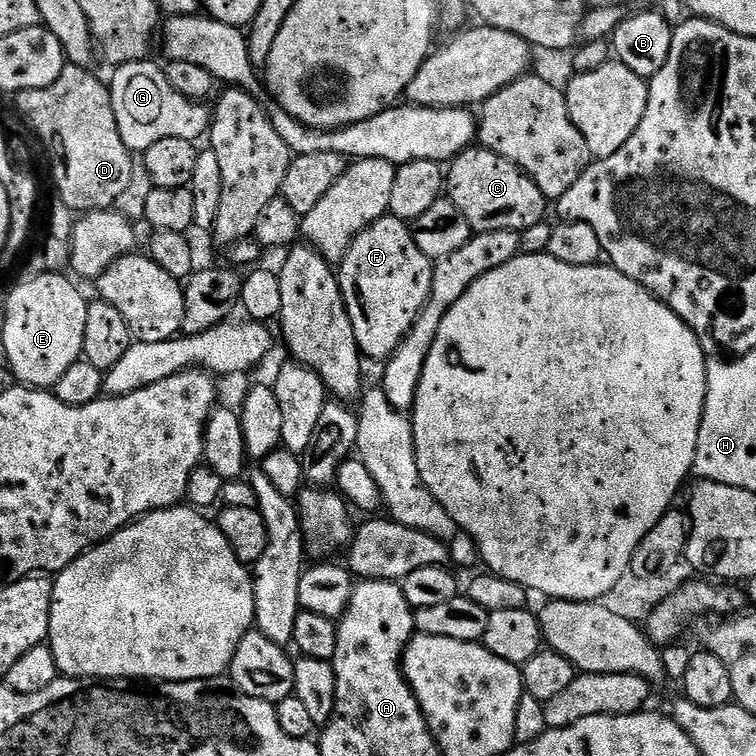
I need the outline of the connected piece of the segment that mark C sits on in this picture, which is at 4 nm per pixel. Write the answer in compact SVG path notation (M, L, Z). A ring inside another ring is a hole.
M483 146L468 148L447 165L446 196L454 202L454 206L458 206L458 210L462 210L462 214L466 214L466 220L470 222L473 233L493 232L494 230L522 233L530 226L545 220L544 211L547 208L549 211L550 208L549 201L544 199L542 190L538 190L536 183L522 169Z

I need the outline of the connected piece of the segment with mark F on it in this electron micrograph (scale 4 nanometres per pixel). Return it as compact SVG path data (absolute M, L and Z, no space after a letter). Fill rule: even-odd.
M394 215L383 216L378 222L362 230L358 238L354 238L350 250L338 265L338 279L350 326L354 326L354 338L367 359L369 356L372 360L384 362L396 353L430 298L433 267L433 261L428 260L426 254L422 254L422 250L418 250L411 227Z

